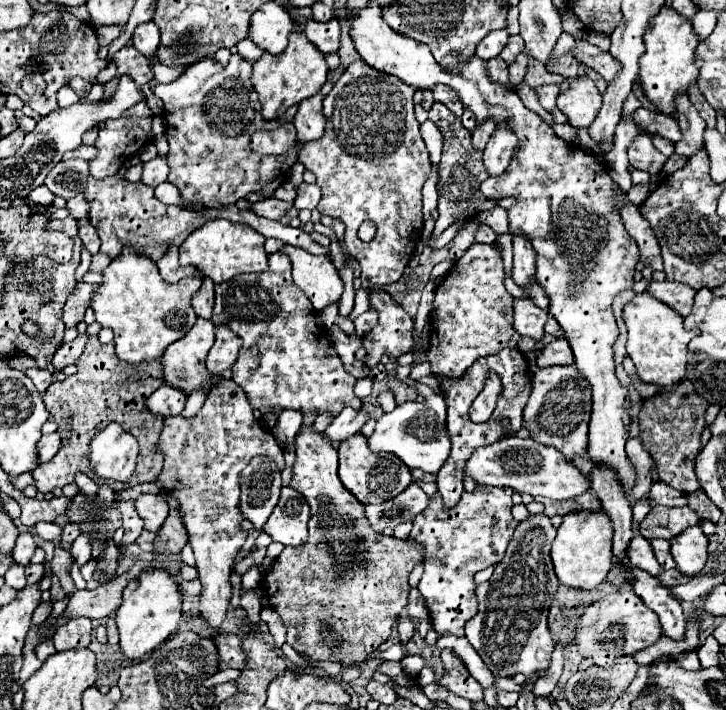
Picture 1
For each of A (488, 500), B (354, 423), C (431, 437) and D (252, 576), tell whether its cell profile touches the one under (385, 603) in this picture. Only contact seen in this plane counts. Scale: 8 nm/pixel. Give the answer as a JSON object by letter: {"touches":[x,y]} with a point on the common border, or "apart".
{"A":{"touches":[419,548]},"B":{"touches":[329,438]},"C":"apart","D":{"touches":[260,580]}}

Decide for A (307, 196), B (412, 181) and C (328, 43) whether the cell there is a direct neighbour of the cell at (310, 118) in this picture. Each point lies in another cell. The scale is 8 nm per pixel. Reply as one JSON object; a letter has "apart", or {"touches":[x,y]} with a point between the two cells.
{"A":"apart","B":{"touches":[325,122]},"C":"apart"}

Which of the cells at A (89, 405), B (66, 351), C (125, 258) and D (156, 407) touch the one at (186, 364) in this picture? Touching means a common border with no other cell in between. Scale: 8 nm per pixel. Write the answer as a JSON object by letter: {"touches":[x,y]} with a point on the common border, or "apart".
{"A":{"touches":[162,370]},"B":"apart","C":{"touches":[177,339]},"D":{"touches":[175,389]}}

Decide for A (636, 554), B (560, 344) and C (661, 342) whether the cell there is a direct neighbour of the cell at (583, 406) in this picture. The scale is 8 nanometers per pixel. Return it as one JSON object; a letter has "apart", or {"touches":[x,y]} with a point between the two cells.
{"A":"apart","B":{"touches":[554,365]},"C":"apart"}

